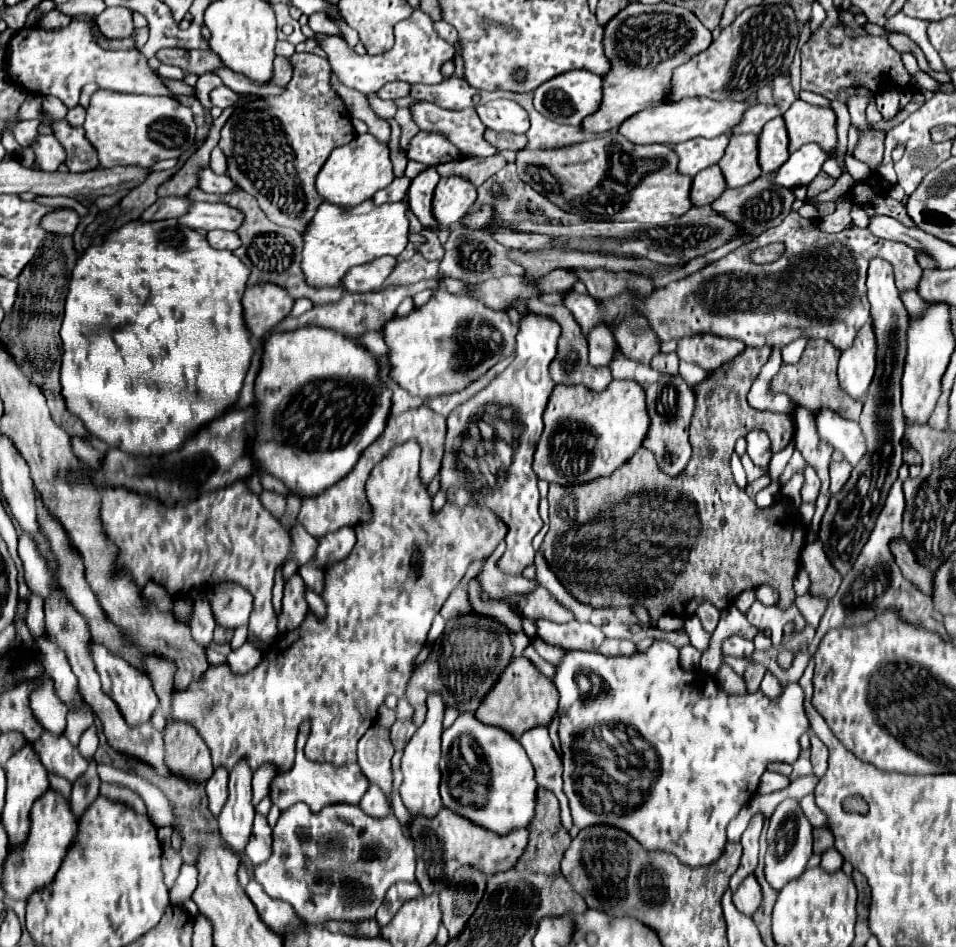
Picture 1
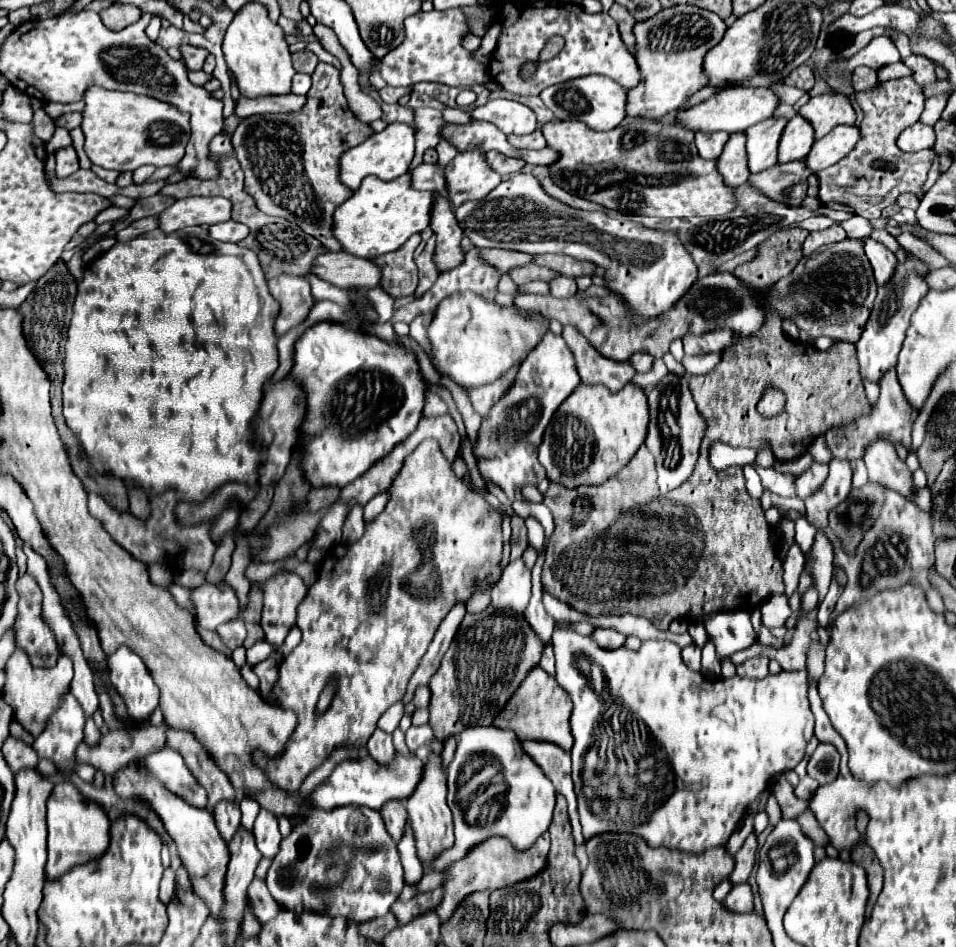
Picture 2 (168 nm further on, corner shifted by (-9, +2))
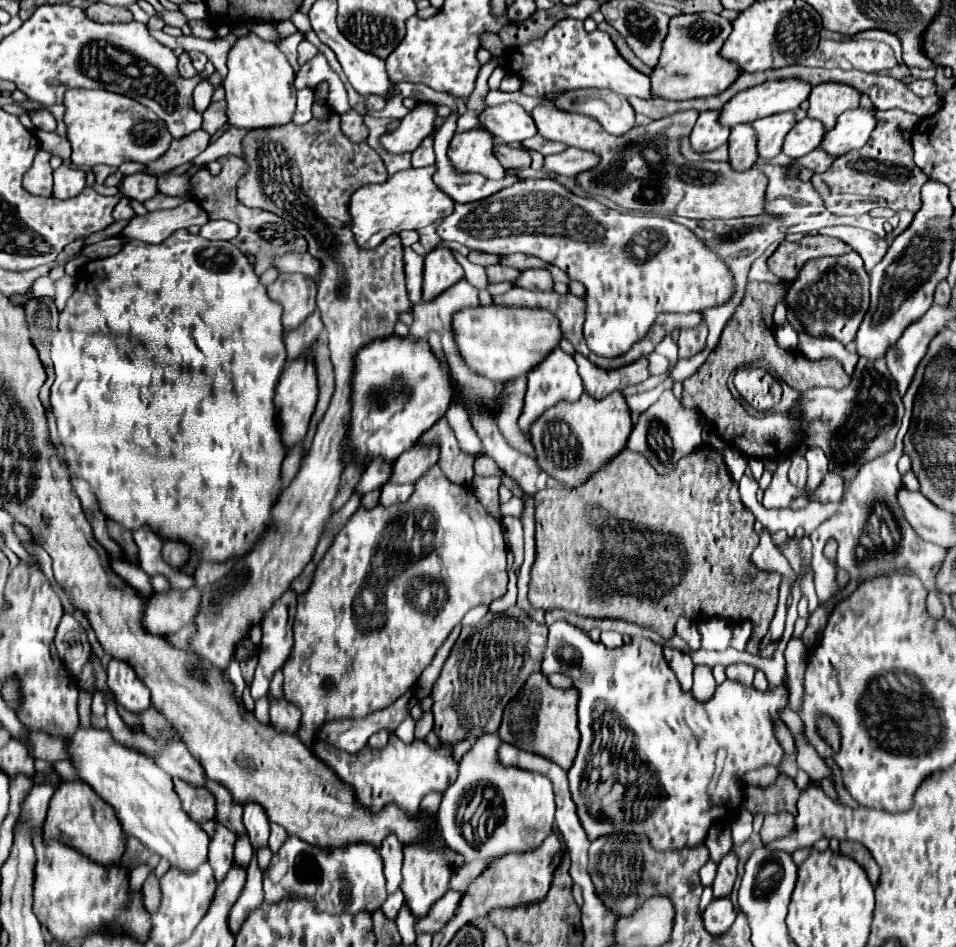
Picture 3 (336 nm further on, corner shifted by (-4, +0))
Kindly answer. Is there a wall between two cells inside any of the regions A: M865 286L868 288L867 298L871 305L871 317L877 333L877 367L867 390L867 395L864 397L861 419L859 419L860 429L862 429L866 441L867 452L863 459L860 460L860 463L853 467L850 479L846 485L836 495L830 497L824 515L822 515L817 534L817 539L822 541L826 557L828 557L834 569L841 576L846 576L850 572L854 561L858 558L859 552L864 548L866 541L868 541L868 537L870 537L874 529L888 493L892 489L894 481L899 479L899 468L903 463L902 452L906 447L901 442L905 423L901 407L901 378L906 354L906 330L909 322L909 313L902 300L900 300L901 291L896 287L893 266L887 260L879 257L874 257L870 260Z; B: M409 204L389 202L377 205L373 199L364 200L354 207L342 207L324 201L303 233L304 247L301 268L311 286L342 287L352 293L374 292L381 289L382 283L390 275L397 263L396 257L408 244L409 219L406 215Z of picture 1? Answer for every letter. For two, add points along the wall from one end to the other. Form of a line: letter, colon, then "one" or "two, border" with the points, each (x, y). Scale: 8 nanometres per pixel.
A: one
B: two, border (395, 257), (381, 255), (370, 261), (352, 266), (340, 279), (339, 283), (341, 286)

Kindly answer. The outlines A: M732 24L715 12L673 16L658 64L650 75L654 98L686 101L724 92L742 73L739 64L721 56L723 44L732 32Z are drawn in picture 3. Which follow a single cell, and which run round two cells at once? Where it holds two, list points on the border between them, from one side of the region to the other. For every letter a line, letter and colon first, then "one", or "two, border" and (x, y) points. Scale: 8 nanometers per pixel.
A: one

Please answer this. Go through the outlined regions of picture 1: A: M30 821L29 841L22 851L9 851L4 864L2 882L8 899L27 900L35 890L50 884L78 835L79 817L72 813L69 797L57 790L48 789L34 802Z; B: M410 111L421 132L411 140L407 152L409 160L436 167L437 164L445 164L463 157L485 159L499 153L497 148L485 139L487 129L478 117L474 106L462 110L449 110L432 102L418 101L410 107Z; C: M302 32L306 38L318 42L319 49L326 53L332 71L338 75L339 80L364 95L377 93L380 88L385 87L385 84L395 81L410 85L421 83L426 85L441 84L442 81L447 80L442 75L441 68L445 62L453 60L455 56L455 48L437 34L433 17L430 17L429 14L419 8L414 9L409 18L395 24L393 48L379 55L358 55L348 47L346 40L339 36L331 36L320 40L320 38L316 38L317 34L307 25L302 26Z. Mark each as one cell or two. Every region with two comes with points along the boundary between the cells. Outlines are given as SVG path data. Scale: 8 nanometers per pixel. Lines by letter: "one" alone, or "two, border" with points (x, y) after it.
A: one
B: two, border (421, 131), (436, 132), (443, 135), (463, 156)
C: one

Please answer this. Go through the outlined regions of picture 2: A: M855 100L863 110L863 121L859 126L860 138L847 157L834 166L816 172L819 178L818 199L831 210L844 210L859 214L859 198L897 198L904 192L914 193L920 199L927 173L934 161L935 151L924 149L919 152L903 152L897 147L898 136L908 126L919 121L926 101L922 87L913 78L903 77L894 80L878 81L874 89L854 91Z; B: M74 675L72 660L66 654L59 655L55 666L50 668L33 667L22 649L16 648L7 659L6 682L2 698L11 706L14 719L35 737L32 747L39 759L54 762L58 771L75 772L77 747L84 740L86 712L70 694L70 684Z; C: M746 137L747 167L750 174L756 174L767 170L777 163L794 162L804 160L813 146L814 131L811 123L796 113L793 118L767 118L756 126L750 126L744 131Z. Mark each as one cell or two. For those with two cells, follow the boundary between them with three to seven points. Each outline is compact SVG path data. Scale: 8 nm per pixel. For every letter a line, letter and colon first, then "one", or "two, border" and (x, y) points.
A: one
B: two, border (69, 692), (62, 697), (59, 706), (49, 716), (45, 725), (35, 737)
C: two, border (788, 120), (782, 129), (777, 143), (776, 160), (778, 162)

